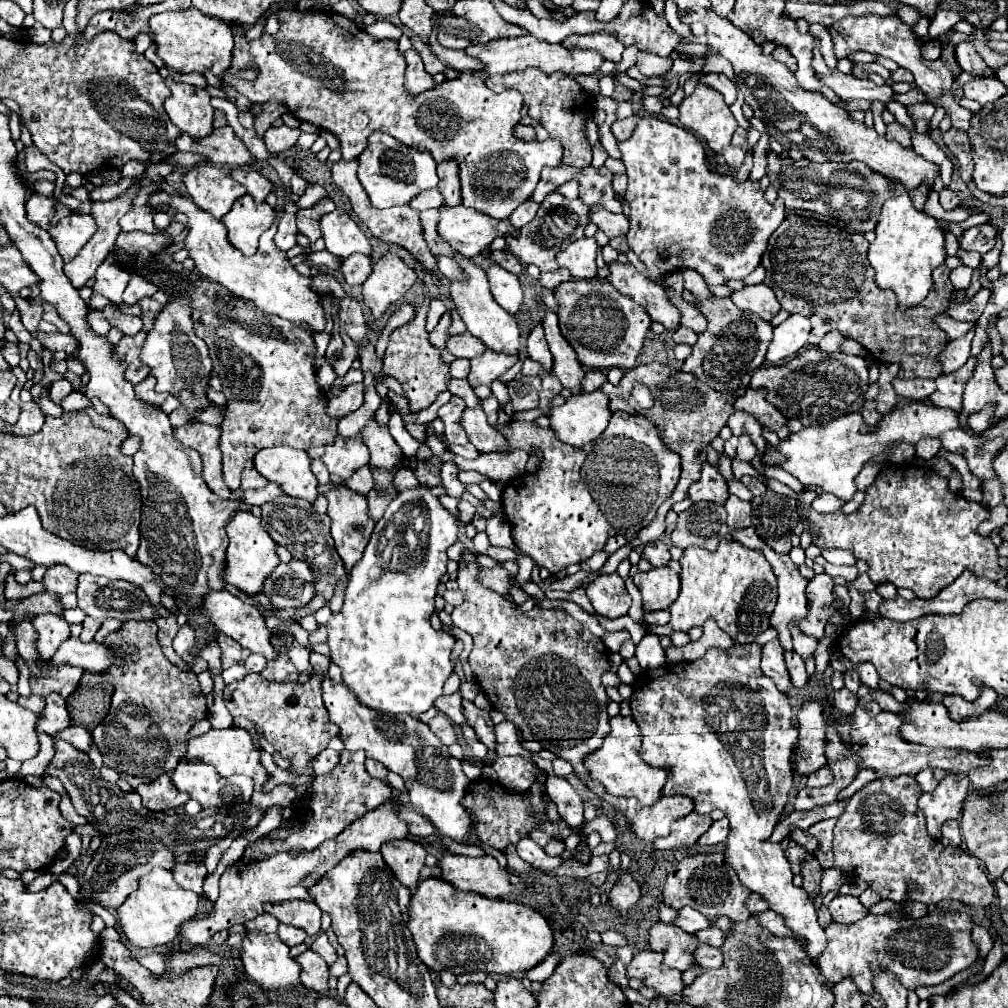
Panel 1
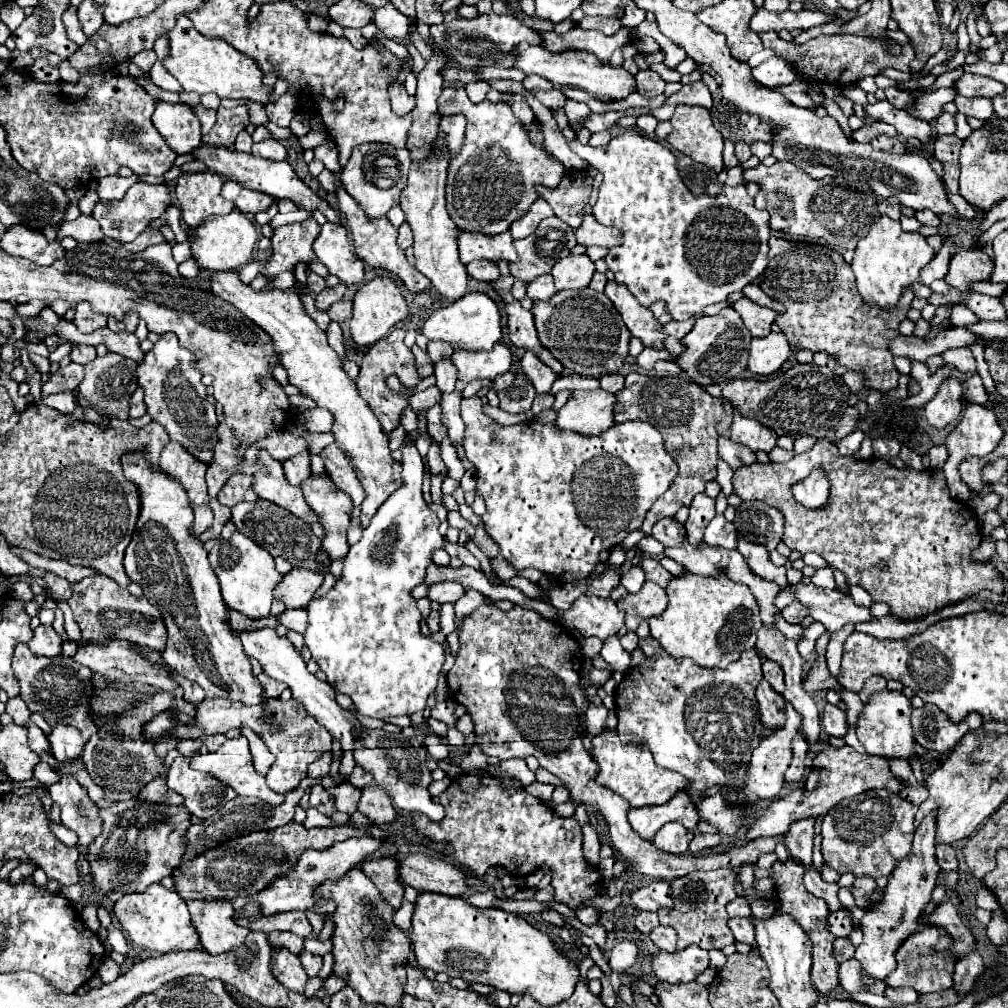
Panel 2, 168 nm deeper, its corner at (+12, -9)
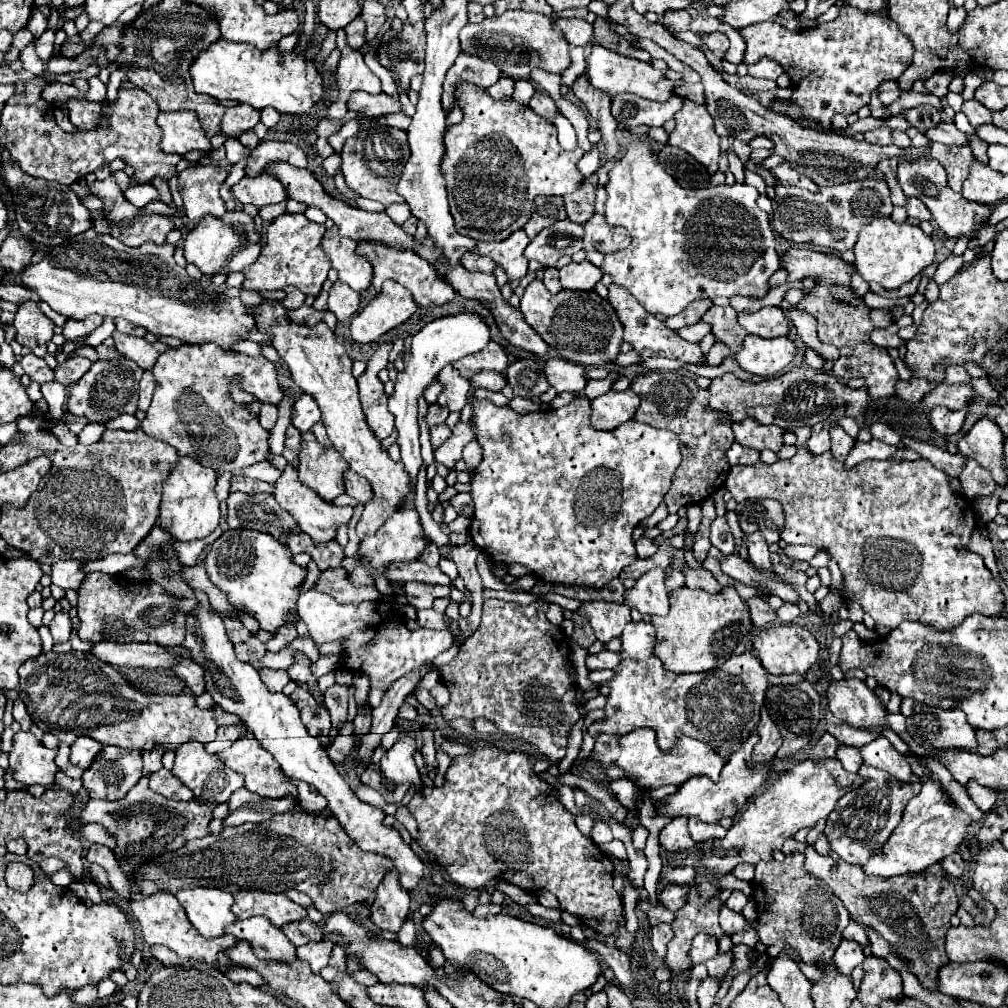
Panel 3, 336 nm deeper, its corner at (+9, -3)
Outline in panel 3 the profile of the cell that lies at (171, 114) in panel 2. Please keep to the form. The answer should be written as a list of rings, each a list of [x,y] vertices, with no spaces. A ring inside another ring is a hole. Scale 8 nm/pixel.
[[[189,110],[161,112],[157,124],[163,130],[161,148],[165,152],[177,152],[183,156],[189,150],[205,150],[205,152],[211,150],[209,138],[205,136],[205,130],[201,128],[195,112]]]

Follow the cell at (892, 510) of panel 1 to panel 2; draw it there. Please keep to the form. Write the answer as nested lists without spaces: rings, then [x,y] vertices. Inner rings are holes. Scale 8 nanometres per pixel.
[[[818,438],[814,448],[804,452],[804,454],[798,454],[794,456],[790,462],[784,462],[784,464],[774,464],[774,462],[768,462],[768,464],[760,464],[760,462],[754,462],[752,466],[744,466],[744,468],[738,468],[734,472],[734,478],[732,478],[732,484],[734,484],[734,494],[740,496],[740,500],[762,500],[770,506],[776,506],[782,510],[784,518],[786,518],[786,526],[784,526],[784,538],[782,542],[790,548],[790,550],[798,550],[802,554],[806,552],[816,552],[820,554],[828,564],[836,566],[838,570],[844,572],[846,576],[846,582],[848,586],[860,586],[864,588],[874,602],[884,602],[890,606],[890,614],[900,618],[900,620],[920,620],[924,618],[926,614],[932,614],[944,606],[950,606],[950,604],[958,604],[974,594],[978,594],[980,590],[990,590],[990,592],[998,592],[1002,594],[1002,584],[1000,584],[1000,574],[998,570],[994,568],[992,562],[976,562],[972,558],[972,552],[980,546],[982,542],[982,534],[980,534],[980,528],[978,528],[978,520],[976,520],[976,514],[972,508],[956,508],[958,502],[950,498],[950,492],[946,488],[946,480],[944,480],[944,472],[942,470],[912,470],[912,468],[906,468],[906,470],[898,470],[894,466],[890,466],[888,462],[880,460],[880,458],[874,458],[874,460],[856,460],[854,456],[842,456],[838,454],[838,448],[834,444],[830,444],[826,438]],[[812,468],[824,468],[828,472],[828,482],[830,482],[830,498],[828,498],[828,504],[820,510],[806,510],[802,504],[798,504],[788,488],[788,482],[800,482],[804,480],[804,476],[808,476],[808,472],[812,472]]]

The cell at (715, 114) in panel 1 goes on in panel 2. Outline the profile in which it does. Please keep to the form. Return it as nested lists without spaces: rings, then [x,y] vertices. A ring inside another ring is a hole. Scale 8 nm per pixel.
[[[678,106],[672,116],[674,130],[668,134],[666,142],[690,156],[694,162],[704,164],[716,172],[722,170],[722,146],[724,140],[716,132],[710,112],[702,106]]]

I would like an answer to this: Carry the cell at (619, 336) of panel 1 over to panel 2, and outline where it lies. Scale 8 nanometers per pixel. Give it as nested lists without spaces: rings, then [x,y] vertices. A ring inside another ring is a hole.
[[[592,288],[562,290],[550,300],[536,300],[532,314],[540,342],[570,372],[600,378],[622,368],[628,356],[630,332],[606,294],[598,294]]]

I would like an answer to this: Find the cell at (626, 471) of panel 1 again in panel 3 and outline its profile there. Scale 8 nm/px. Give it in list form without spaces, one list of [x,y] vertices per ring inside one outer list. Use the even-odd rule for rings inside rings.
[[[473,396],[471,410],[473,410],[473,416],[471,416],[469,424],[475,434],[475,440],[483,448],[483,460],[481,460],[479,468],[473,472],[473,480],[471,480],[471,496],[475,502],[475,514],[473,514],[469,534],[471,534],[473,542],[493,558],[493,562],[497,562],[497,564],[515,564],[515,562],[525,564],[541,580],[551,582],[551,584],[579,584],[579,586],[603,588],[609,580],[617,578],[625,566],[629,566],[631,562],[637,560],[631,532],[643,518],[647,518],[649,514],[655,512],[655,508],[663,502],[665,494],[671,488],[673,474],[677,472],[677,468],[681,464],[679,436],[671,434],[669,430],[645,426],[643,422],[637,422],[637,420],[629,420],[609,432],[595,430],[587,422],[587,416],[581,414],[581,412],[589,410],[587,396],[581,396],[581,398],[573,400],[571,404],[557,408],[557,410],[539,410],[539,412],[531,412],[531,414],[517,414],[509,406],[495,406],[491,400],[479,400]]]

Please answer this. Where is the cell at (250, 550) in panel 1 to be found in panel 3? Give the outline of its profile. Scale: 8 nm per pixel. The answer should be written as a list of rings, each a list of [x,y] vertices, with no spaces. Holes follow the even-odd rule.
[[[227,530],[215,542],[205,560],[209,580],[227,592],[229,602],[245,614],[259,618],[263,630],[275,632],[285,624],[285,614],[295,612],[299,584],[305,578],[305,568],[291,562],[291,552],[273,536],[255,530]]]

